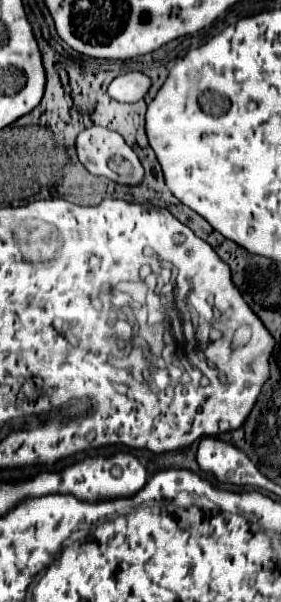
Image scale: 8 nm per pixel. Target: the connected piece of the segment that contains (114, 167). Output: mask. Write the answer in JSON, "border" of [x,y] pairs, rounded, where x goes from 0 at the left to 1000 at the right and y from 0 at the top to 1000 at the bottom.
{"border":[[[356,209],[306,213],[270,233],[270,249],[278,249],[278,262],[306,276],[306,282],[342,292],[370,292],[370,296],[391,296],[391,299],[406,299],[420,306],[448,306],[448,309],[491,309],[512,299],[512,279],[505,279],[484,252],[441,236],[441,229],[427,223],[413,223],[399,216],[377,216]]]}

